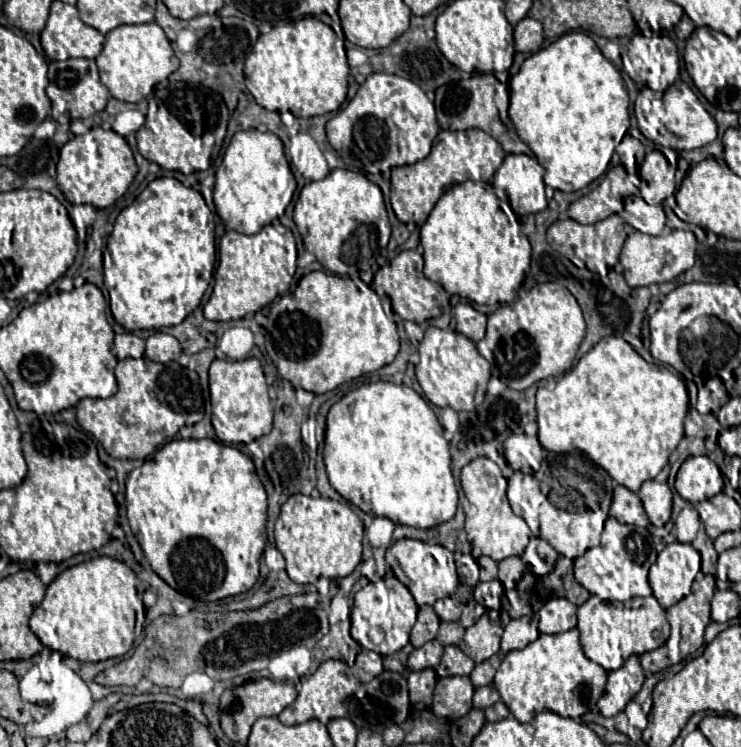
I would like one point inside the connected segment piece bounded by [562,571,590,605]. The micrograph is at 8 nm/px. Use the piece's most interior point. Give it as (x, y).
(573, 591)

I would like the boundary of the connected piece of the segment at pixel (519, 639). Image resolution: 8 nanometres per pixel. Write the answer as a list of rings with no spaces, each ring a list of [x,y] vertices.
[[[536,617],[512,619],[508,623],[508,627],[504,629],[504,635],[502,635],[502,651],[508,653],[508,651],[524,649],[528,643],[536,641],[539,635]]]

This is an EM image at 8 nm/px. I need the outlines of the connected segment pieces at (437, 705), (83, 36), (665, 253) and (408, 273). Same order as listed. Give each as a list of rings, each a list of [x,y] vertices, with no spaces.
[[[442,677],[434,689],[432,711],[444,719],[458,719],[472,709],[474,685],[468,677]]]
[[[54,1],[50,17],[40,35],[42,49],[50,60],[66,61],[70,57],[94,59],[104,45],[104,35],[78,17],[74,5]]]
[[[634,231],[620,253],[620,263],[624,267],[624,277],[630,287],[644,287],[652,283],[666,283],[688,271],[696,259],[696,237],[692,231],[672,231],[668,235],[652,237]]]
[[[402,251],[386,267],[376,271],[371,283],[378,295],[386,295],[390,298],[394,313],[398,313],[402,319],[408,319],[408,321],[414,321],[414,323],[424,323],[426,319],[438,317],[445,311],[443,310],[445,303],[450,302],[450,295],[442,286],[424,277],[423,265],[423,256],[420,251]]]

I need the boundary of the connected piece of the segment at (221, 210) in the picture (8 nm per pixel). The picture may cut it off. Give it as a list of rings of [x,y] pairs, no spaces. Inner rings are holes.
[[[256,129],[234,133],[228,149],[224,151],[222,165],[216,171],[214,187],[214,207],[226,229],[254,235],[260,227],[284,215],[294,191],[296,179],[284,155],[282,141],[274,133],[260,133]]]

